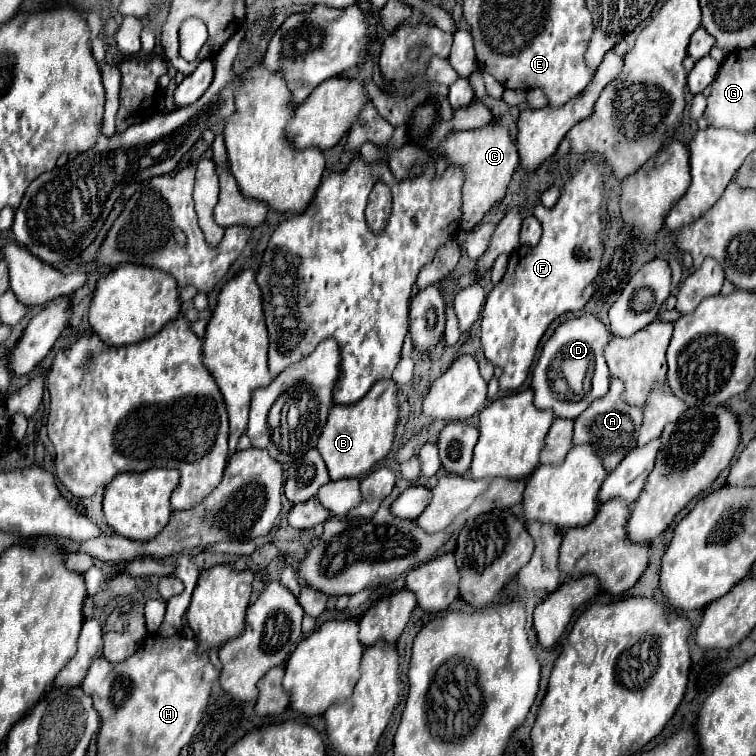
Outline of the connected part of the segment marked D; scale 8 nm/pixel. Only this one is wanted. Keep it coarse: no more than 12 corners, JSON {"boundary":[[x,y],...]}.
{"boundary":[[561,323],[533,369],[539,409],[579,417],[609,389],[611,333]]}

